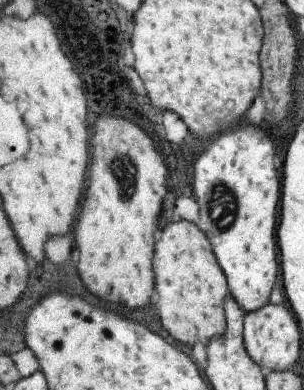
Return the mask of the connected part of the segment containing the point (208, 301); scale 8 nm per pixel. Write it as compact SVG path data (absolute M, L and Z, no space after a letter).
M180 220L166 229L162 229L160 245L156 245L156 310L159 313L161 325L182 345L196 345L200 341L205 347L217 337L222 337L225 332L226 314L224 304L226 301L227 283L224 270L219 264L210 238L196 225Z

